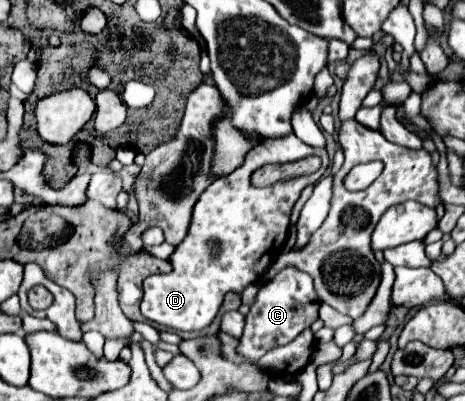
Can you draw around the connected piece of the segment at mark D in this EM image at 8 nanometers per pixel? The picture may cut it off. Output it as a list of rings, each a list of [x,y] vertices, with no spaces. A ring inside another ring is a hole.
[[[294,133],[292,135],[284,135],[284,139],[264,139],[262,143],[258,143],[252,151],[248,151],[244,163],[232,171],[232,175],[224,175],[220,179],[216,179],[198,199],[198,203],[194,205],[194,213],[192,213],[192,225],[190,231],[186,235],[186,239],[176,247],[176,251],[170,257],[172,263],[172,273],[166,275],[150,275],[148,279],[144,279],[144,297],[142,297],[142,305],[140,311],[146,319],[172,327],[176,331],[202,331],[206,329],[214,317],[220,311],[220,305],[224,301],[224,295],[228,291],[236,291],[240,293],[246,285],[256,283],[260,279],[260,275],[268,269],[268,265],[274,261],[274,255],[270,253],[272,247],[276,245],[276,255],[282,251],[284,243],[286,243],[286,235],[288,235],[288,225],[290,225],[290,211],[294,207],[294,201],[306,185],[314,185],[316,181],[322,179],[322,175],[328,169],[328,153],[322,147],[312,147],[306,145],[304,141],[300,141]],[[308,155],[320,155],[322,157],[322,167],[312,173],[312,175],[302,175],[296,179],[288,179],[288,181],[278,181],[270,187],[254,187],[250,177],[252,173],[266,165],[266,163],[286,163],[286,161],[296,161]],[[210,241],[220,241],[220,253],[218,257],[210,255]]]

